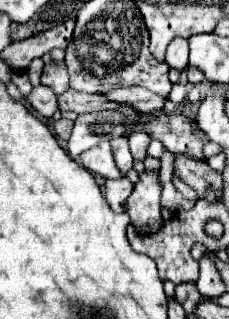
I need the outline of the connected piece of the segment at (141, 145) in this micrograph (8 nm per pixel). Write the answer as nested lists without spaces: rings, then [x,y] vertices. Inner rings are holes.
[[[134,132],[130,134],[128,142],[130,142],[130,152],[134,156],[136,162],[142,162],[146,158],[146,150],[148,150],[148,144],[150,144],[152,138],[148,138],[148,134],[144,132]]]

